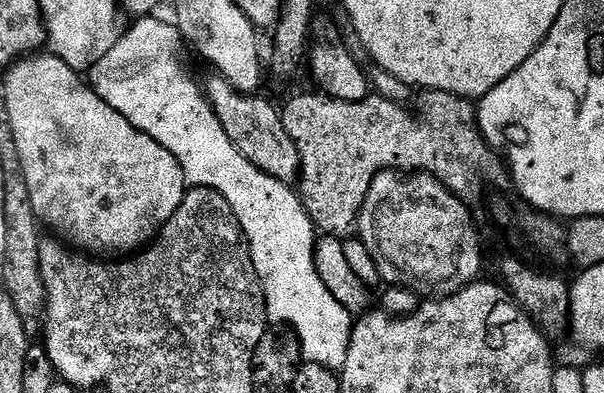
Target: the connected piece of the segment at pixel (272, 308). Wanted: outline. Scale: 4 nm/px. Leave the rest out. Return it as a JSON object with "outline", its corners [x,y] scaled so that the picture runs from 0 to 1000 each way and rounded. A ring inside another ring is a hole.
{"outline":[[[237,41],[219,53],[214,71],[205,74],[200,102],[167,142],[167,153],[147,183],[151,226],[167,244],[187,275],[220,316],[240,346],[253,346],[267,377],[273,377],[300,417],[303,450],[318,476],[338,473],[356,483],[373,509],[379,509],[379,529],[392,550],[396,575],[402,585],[406,623],[416,641],[416,659],[435,728],[435,766],[442,807],[450,822],[470,819],[488,837],[493,888],[507,919],[531,926],[556,947],[566,944],[575,888],[581,873],[584,804],[545,753],[545,733],[531,723],[531,702],[525,702],[522,679],[522,621],[525,601],[512,585],[508,532],[502,509],[477,466],[460,463],[452,448],[432,438],[392,377],[382,372],[379,346],[366,326],[356,293],[356,277],[339,247],[339,229],[303,181],[303,148],[296,140],[300,89],[281,53],[268,56],[263,41]]]}

